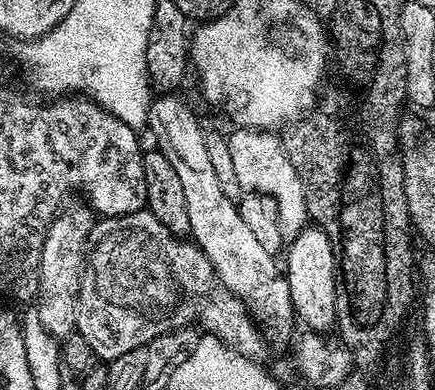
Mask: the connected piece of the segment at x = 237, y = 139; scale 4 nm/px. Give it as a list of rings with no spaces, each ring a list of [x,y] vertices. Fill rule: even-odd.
[[[241,128],[234,129],[233,132],[228,135],[228,142],[237,182],[241,184],[245,192],[258,192],[273,196],[277,200],[283,238],[285,240],[295,238],[306,227],[309,220],[306,190],[300,180],[296,166],[288,163],[281,156],[280,151],[275,150],[269,142],[262,140],[260,135],[255,135]]]

